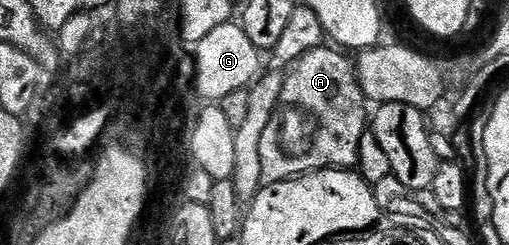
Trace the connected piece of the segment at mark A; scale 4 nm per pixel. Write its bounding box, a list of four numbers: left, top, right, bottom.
[259,44,367,183]

